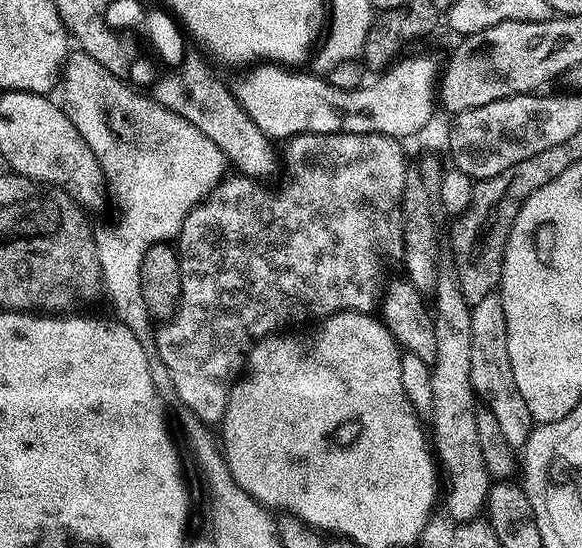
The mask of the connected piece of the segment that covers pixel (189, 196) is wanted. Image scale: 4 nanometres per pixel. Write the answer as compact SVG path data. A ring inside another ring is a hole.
M74 48L63 64L58 102L97 156L113 197L115 194L118 200L121 212L117 224L97 227L94 232L103 287L114 307L117 323L128 326L136 334L136 342L144 346L152 382L166 398L174 391L172 374L158 353L156 330L144 302L141 263L149 245L177 239L184 218L222 183L228 161L215 142L192 122L125 84L121 77L104 70L91 55Z

